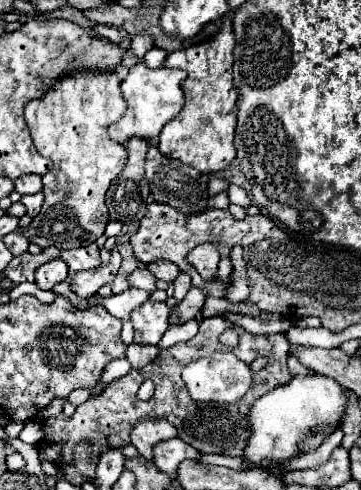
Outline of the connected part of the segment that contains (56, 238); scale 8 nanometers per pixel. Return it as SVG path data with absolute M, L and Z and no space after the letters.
M81 72L77 76L61 78L59 82L53 84L53 90L49 90L45 98L33 100L25 106L25 120L33 144L41 156L47 156L53 162L53 170L43 176L45 204L41 212L33 218L31 226L17 230L21 236L25 236L29 242L41 248L57 246L61 250L69 250L69 248L81 248L85 244L91 244L103 234L109 222L105 192L111 180L117 174L121 174L127 162L127 148L109 140L107 126L119 120L123 114L125 114L125 100L121 100L119 76L105 76L105 72L93 72L93 74Z

